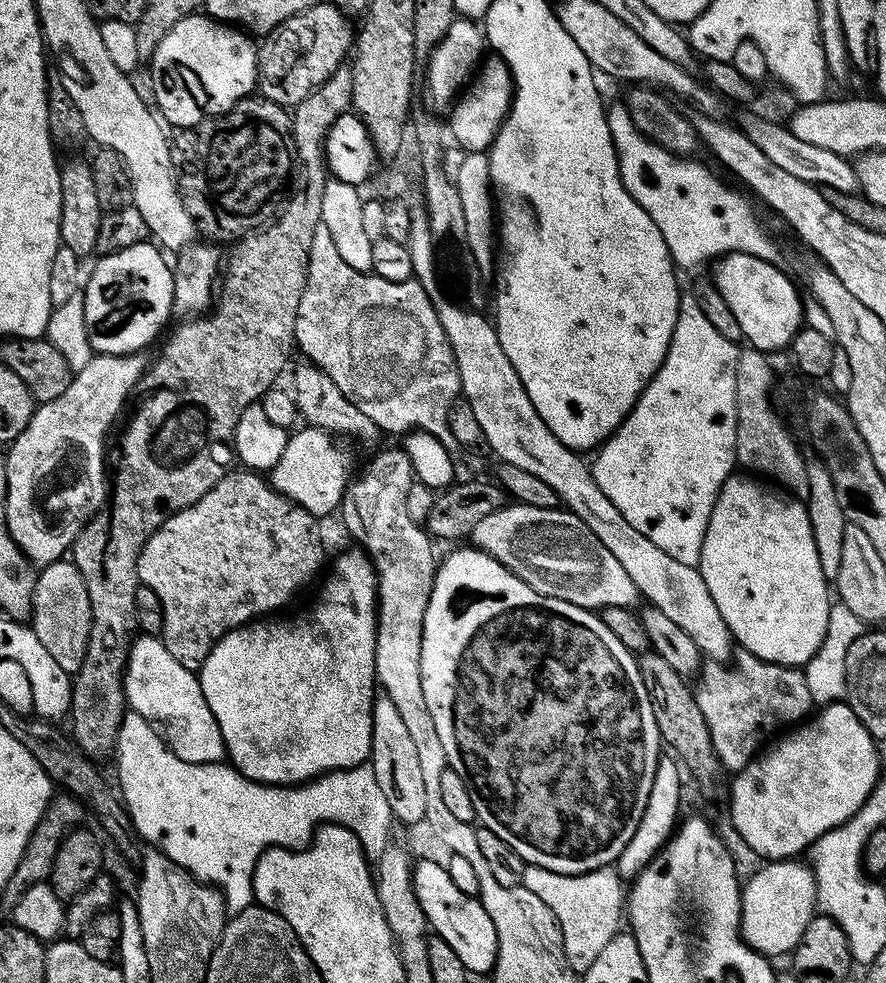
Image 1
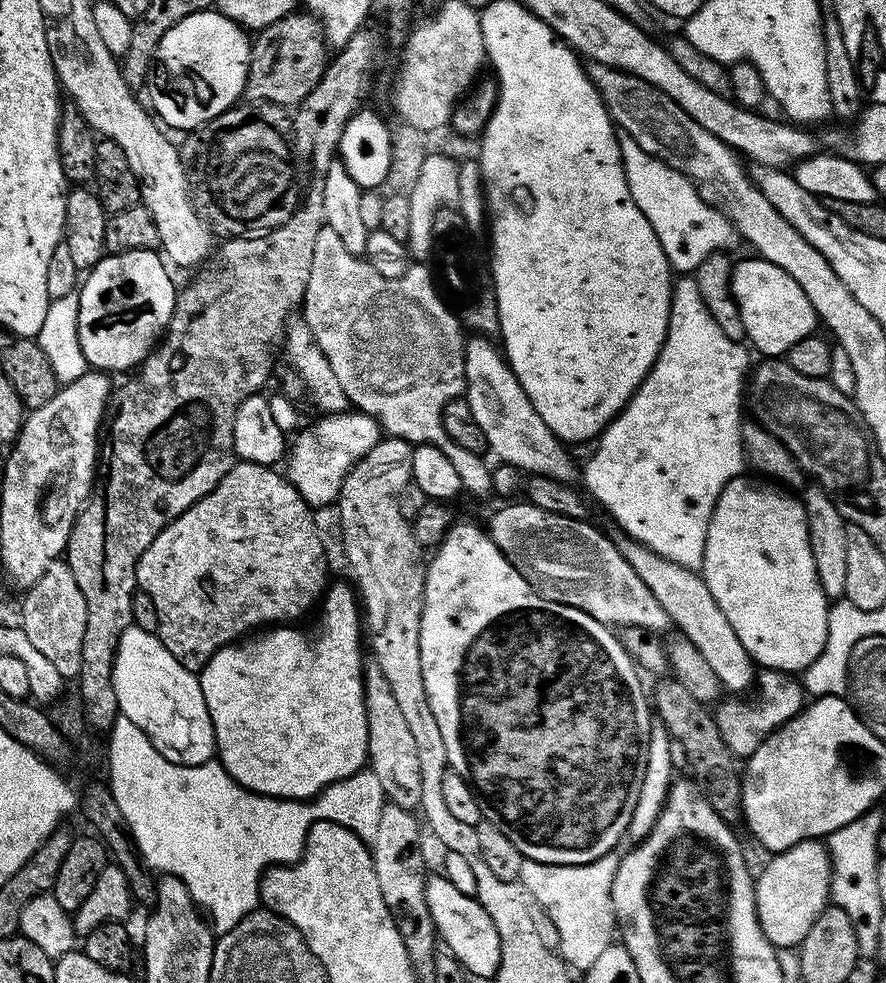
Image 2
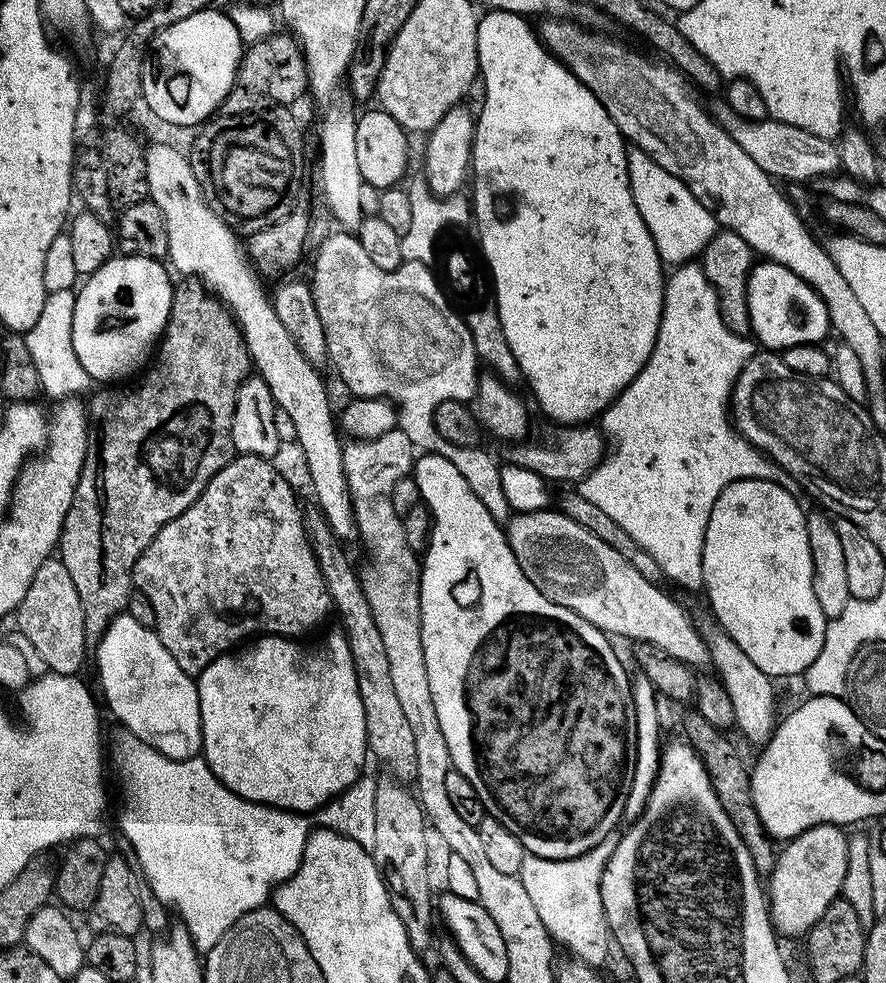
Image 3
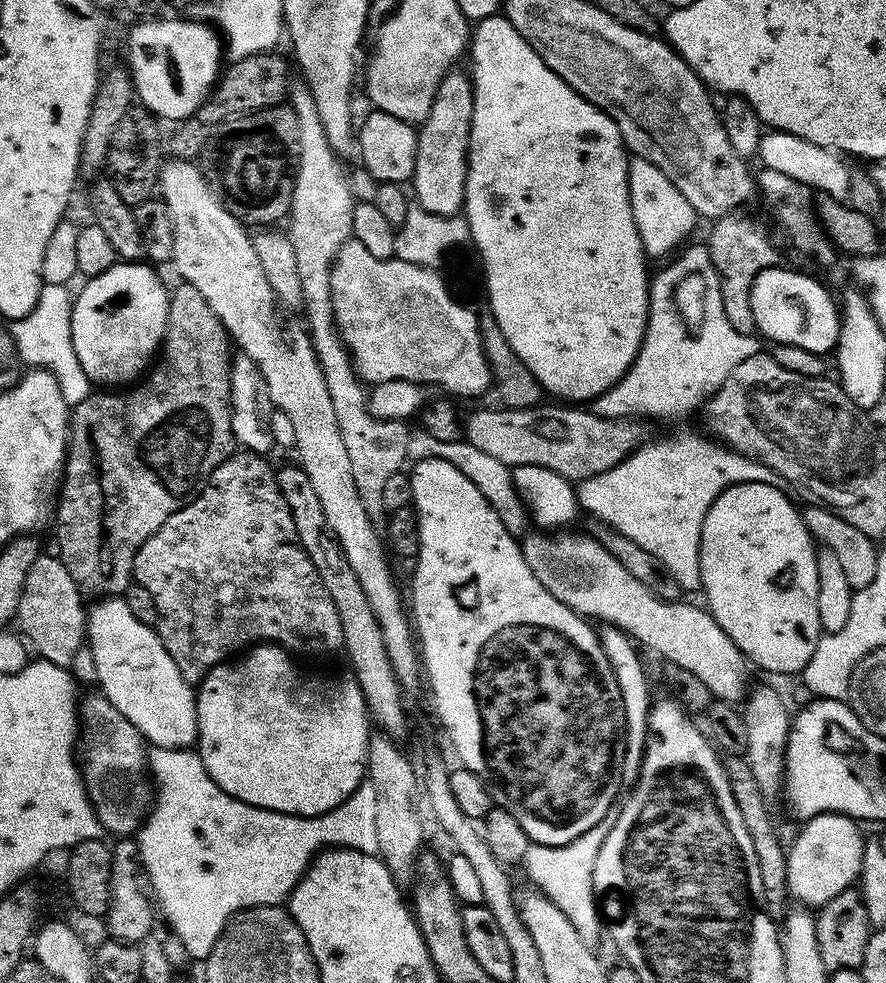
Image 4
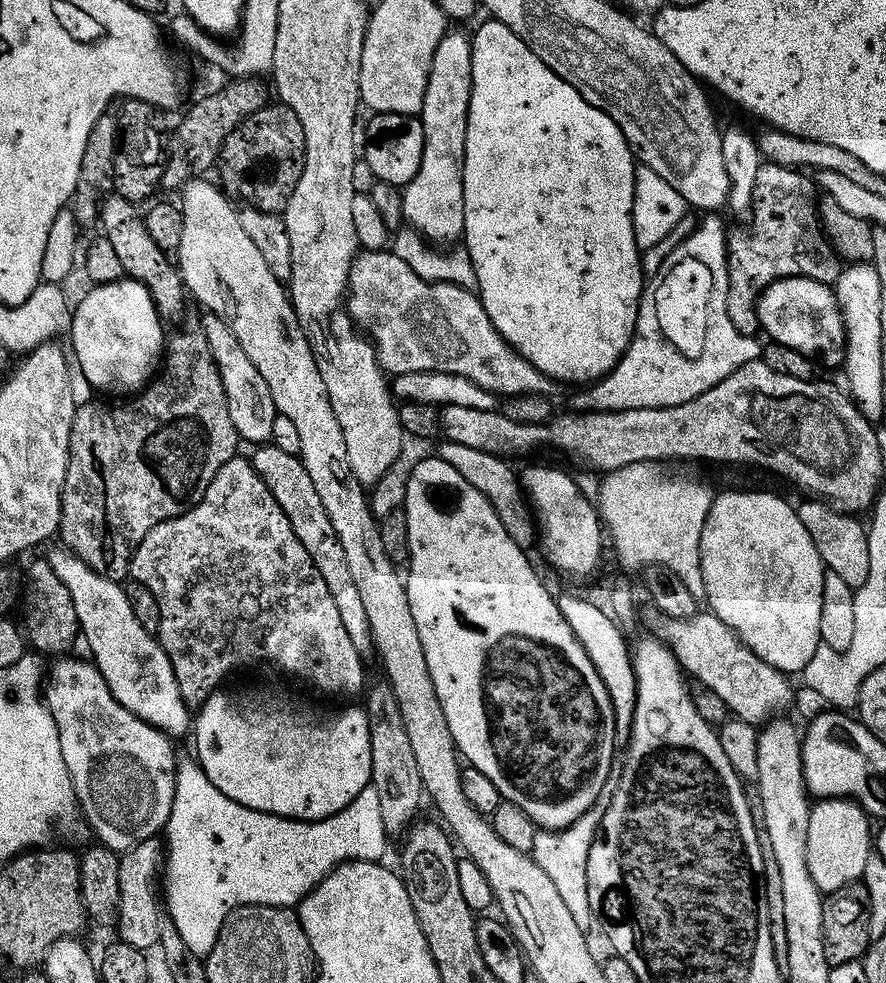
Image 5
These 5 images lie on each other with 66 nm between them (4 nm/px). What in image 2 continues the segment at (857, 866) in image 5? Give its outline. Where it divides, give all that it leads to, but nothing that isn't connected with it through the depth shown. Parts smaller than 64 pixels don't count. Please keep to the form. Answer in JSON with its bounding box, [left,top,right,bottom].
[755,840,832,950]

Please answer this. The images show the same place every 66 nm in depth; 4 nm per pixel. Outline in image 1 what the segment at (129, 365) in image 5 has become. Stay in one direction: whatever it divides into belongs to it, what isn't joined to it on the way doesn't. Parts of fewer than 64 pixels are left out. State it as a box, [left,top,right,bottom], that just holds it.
[83,243,173,356]

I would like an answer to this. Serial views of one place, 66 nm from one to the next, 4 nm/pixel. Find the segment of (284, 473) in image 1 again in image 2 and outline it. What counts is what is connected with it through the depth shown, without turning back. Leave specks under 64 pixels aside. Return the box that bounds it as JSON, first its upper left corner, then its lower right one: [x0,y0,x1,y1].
[286,410,382,506]

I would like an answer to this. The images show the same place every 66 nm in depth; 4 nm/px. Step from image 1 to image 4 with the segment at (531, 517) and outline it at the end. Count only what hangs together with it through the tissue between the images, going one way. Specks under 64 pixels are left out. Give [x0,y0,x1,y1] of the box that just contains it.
[522,530,750,702]

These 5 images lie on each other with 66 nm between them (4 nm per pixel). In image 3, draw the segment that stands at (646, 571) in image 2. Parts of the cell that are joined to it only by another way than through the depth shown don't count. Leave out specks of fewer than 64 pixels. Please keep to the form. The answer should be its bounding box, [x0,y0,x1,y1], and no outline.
[702,622,778,746]

